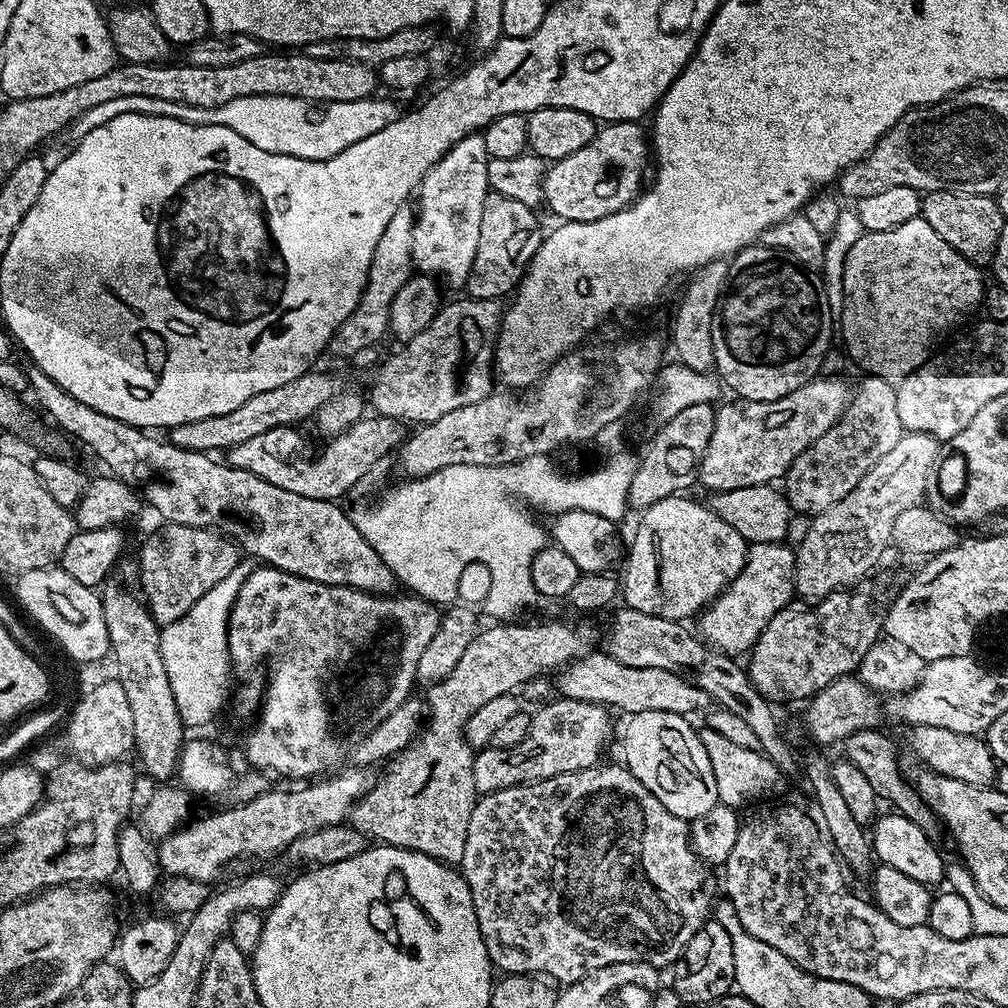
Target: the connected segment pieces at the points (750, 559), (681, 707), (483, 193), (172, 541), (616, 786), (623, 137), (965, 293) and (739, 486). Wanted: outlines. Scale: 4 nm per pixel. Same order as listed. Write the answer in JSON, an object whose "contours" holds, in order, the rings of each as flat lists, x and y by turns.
{"contours":[[[765,542,749,547,742,570,728,587,699,613,698,635,717,652,733,658,747,653,762,634,762,630,787,604,793,603,796,590,796,553,784,542]],[[603,650,592,652,589,656,584,654,573,660,555,677,554,684,561,697,570,700,591,700,593,704,603,704,612,710,621,708,624,714,642,710,662,710,691,717,692,712,703,713,710,704,708,695,698,690,698,686,686,682,686,678,670,670,654,670,654,666,622,666,622,662,618,662]],[[473,134,462,138,462,142,453,146,429,170,426,178,422,178,414,196,416,221,412,263,421,273,435,276,452,288,463,289,468,282,470,266,474,266,474,250,478,250,482,210,490,191,488,161,483,135]],[[167,522,159,526,161,528,154,529,140,548,139,591,157,624,163,626,185,616,206,590,218,586,218,582,241,563,242,553,227,535,211,528]],[[601,762,582,770,560,772,554,778,533,784,519,784,481,795,477,799,470,814,466,846,462,850,458,868,470,886,474,914,478,914,478,930,482,934,482,942,486,942,486,954,492,959,493,969,504,974,543,974,560,986,578,982,587,972,597,972,611,964,646,962,655,968,667,970,683,957,690,938,694,938,694,934,698,934,698,930,709,919,714,908,714,895,708,885,710,868,692,849,689,821,670,814,670,810,666,810,666,806,662,806,662,802,658,802,658,798,654,798,654,794,650,794,642,782,638,782,638,778,634,778,628,767,617,764]],[[617,120,608,122,597,131,596,137,582,150,574,150,574,154,566,154,566,158,553,160,547,165,542,176,542,200,560,222,570,224,585,224,598,218,606,218,610,214,618,214,618,210,635,204,646,184,644,171,650,164,650,140,646,135,643,123,635,120]],[[923,218,902,222,902,226,885,232,865,232,845,260,842,328,851,359,856,359,865,373,889,378,906,377,915,368,927,364,930,353,937,347,936,339,981,307,986,281,980,272,950,242,942,242,934,226]],[[824,374,777,400,736,398,733,404,720,404,716,408,714,430,700,460,699,483,715,494,759,490,764,484,779,481,794,458,838,422,850,395,850,384,844,380,839,375]]]}

